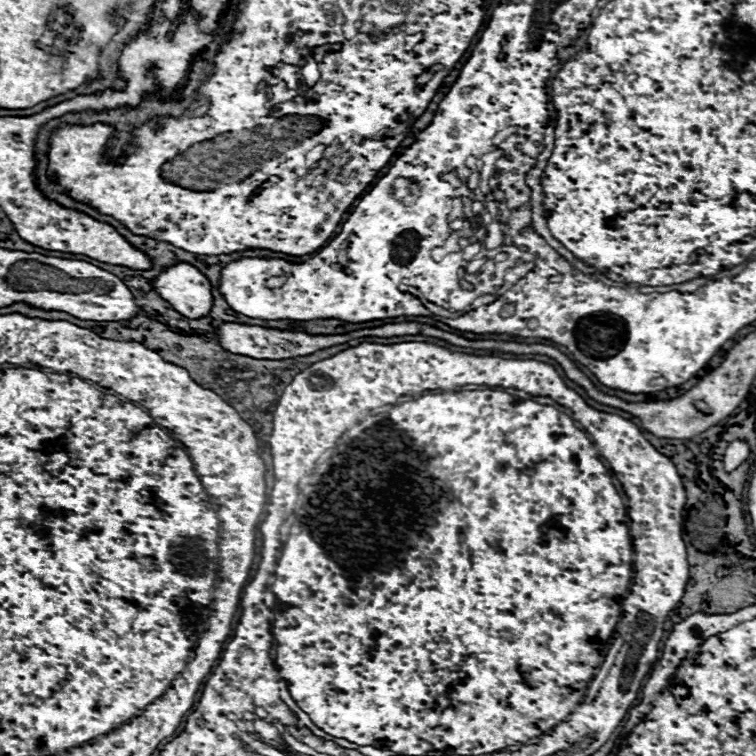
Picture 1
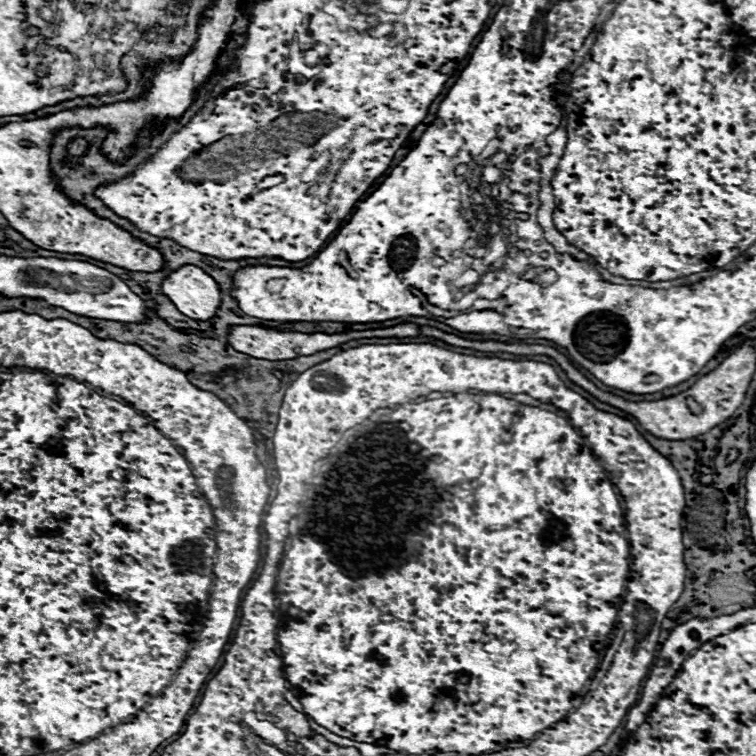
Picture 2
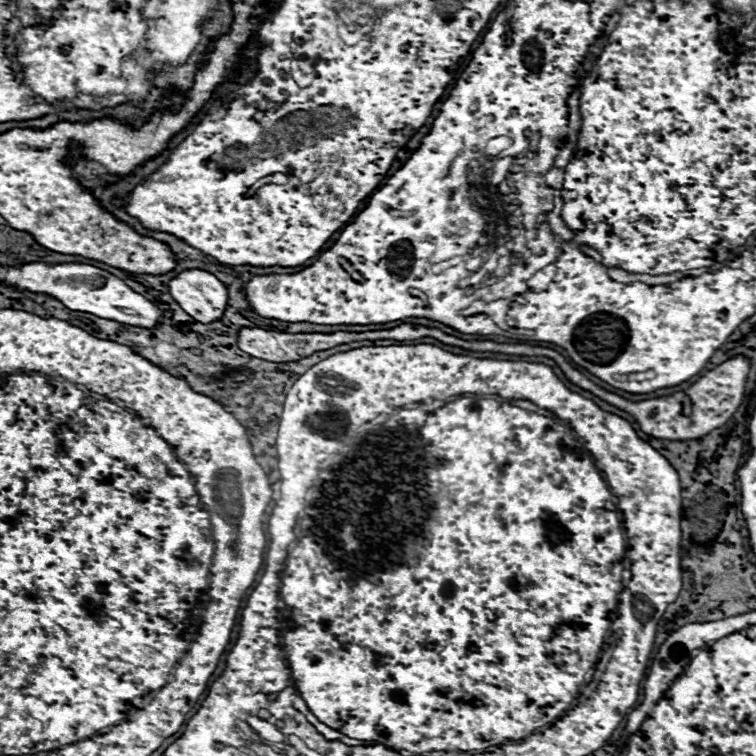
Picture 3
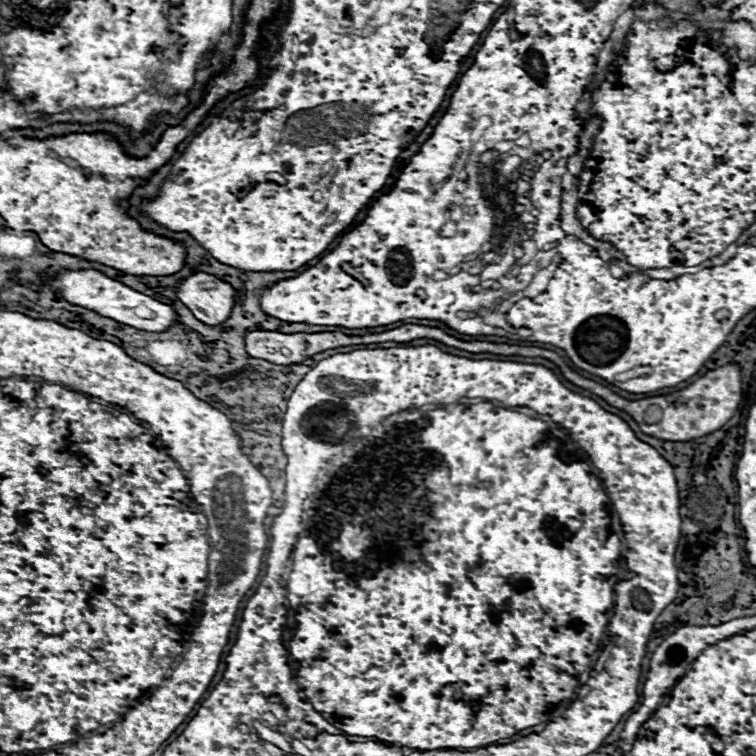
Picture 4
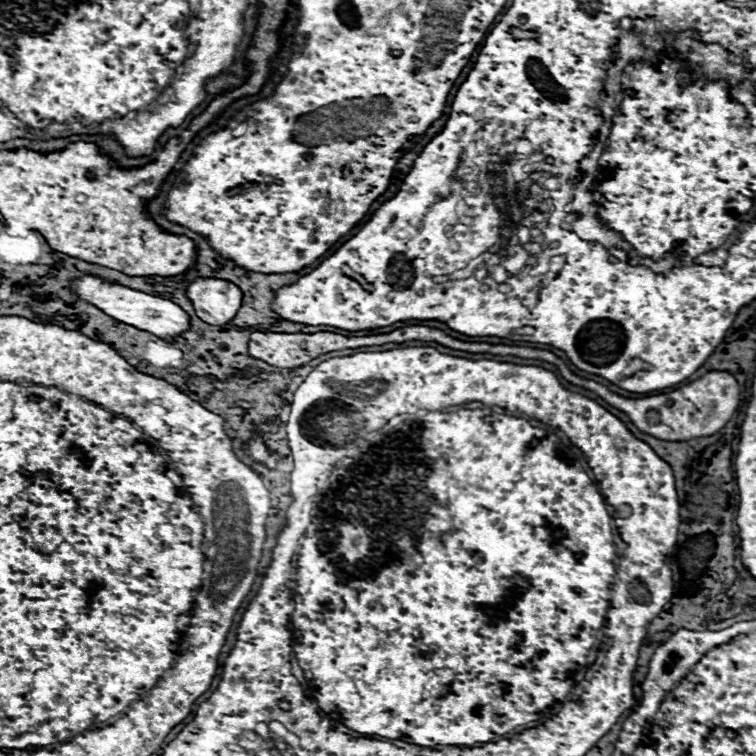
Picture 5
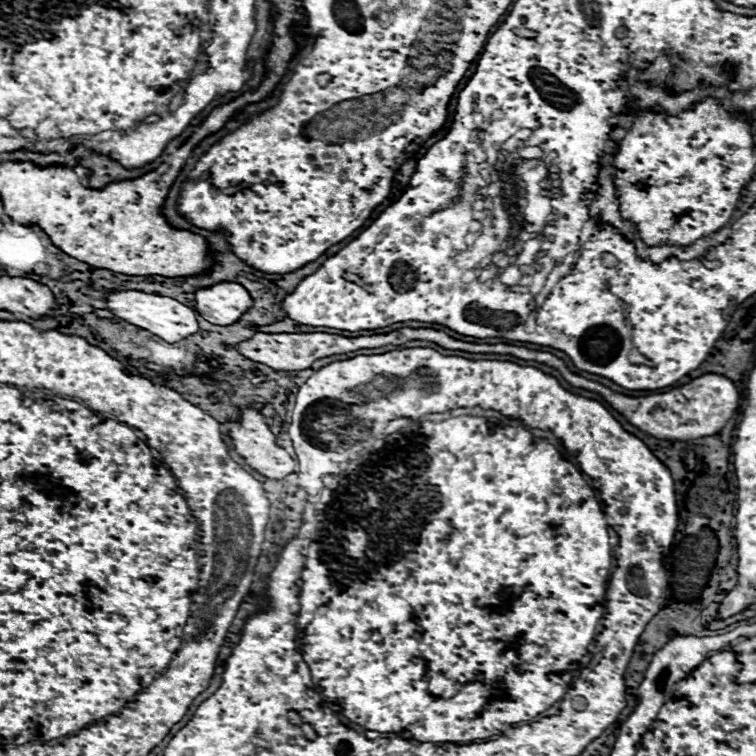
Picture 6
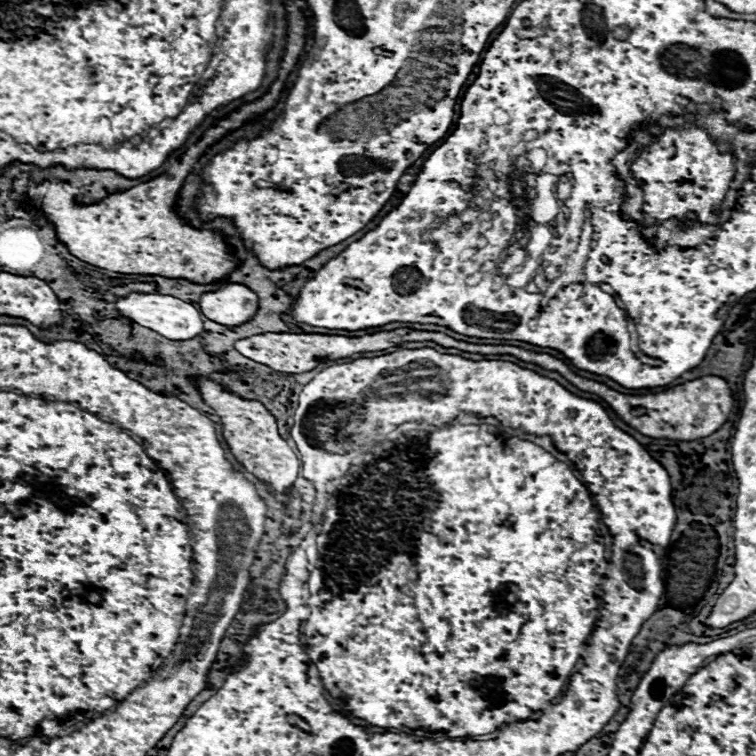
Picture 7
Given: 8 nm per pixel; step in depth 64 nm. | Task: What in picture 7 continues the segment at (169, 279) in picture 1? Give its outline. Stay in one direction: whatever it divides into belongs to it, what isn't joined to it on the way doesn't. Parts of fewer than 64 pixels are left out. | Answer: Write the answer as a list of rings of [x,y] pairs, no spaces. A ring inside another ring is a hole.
[[[226,284],[200,298],[200,312],[224,326],[240,326],[258,312],[258,296],[244,284]]]

